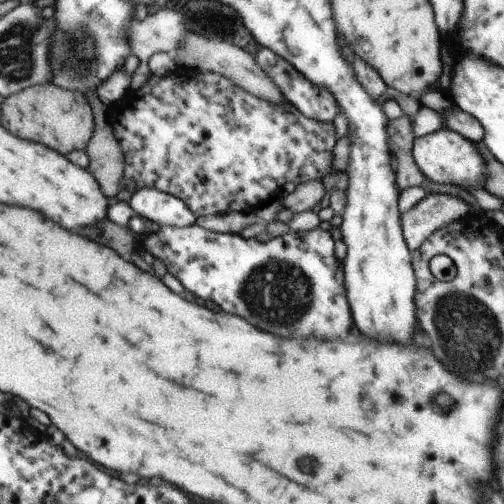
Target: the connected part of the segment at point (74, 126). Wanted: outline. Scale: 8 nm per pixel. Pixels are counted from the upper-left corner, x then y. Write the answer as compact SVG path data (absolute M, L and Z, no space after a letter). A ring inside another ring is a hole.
M53 82L35 85L11 95L1 104L1 110L3 110L1 124L7 130L11 130L19 138L23 138L21 130L25 124L25 130L29 130L29 134L25 134L25 138L43 142L43 144L55 148L57 152L63 152L65 156L73 150L85 150L90 140L94 138L96 118L94 109L85 93L63 88ZM31 118L33 118L33 122L27 122Z

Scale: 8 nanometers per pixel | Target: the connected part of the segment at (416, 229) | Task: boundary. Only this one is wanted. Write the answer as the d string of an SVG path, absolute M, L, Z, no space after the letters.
M429 191L425 197L422 198L417 204L415 204L411 210L407 210L401 216L401 230L403 230L403 238L405 238L406 247L409 248L409 252L415 252L433 231L444 227L450 222L467 216L472 209L479 207L472 206L468 202L461 200L455 194L438 193Z

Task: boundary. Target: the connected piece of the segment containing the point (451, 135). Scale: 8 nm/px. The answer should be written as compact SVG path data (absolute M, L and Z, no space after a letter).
M447 126L415 138L412 142L412 157L422 175L434 183L452 184L463 190L482 188L485 183L485 158L479 152L479 146Z

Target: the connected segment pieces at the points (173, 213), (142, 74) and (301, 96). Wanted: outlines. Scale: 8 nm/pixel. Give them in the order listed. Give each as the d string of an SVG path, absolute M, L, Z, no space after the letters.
M138 188L138 191L132 195L129 203L137 214L156 222L159 227L183 228L198 222L198 216L192 212L184 200L177 198L175 195L164 193L159 189Z
M163 8L150 14L144 21L134 18L130 24L130 44L140 61L134 75L137 82L151 75L148 62L155 52L176 54L186 32L185 16L177 10Z
M261 46L259 52L255 56L259 66L271 77L271 80L277 85L280 91L286 97L286 100L293 103L305 116L315 120L329 121L335 120L337 113L341 112L338 100L335 95L324 86L315 84L310 81L307 76L299 72L293 64L273 52L269 47Z

